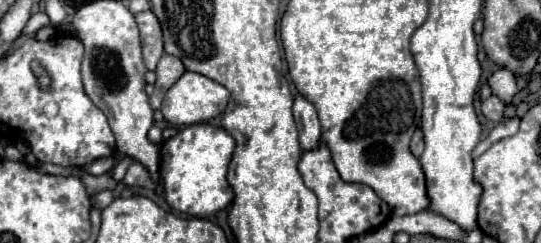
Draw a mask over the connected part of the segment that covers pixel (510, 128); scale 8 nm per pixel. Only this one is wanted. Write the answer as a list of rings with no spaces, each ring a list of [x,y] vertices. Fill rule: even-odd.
[[[509,118],[509,120],[505,120],[505,122],[501,122],[497,128],[495,128],[495,136],[497,138],[505,138],[505,136],[513,136],[517,130],[519,130],[519,122],[521,122],[521,118]]]

